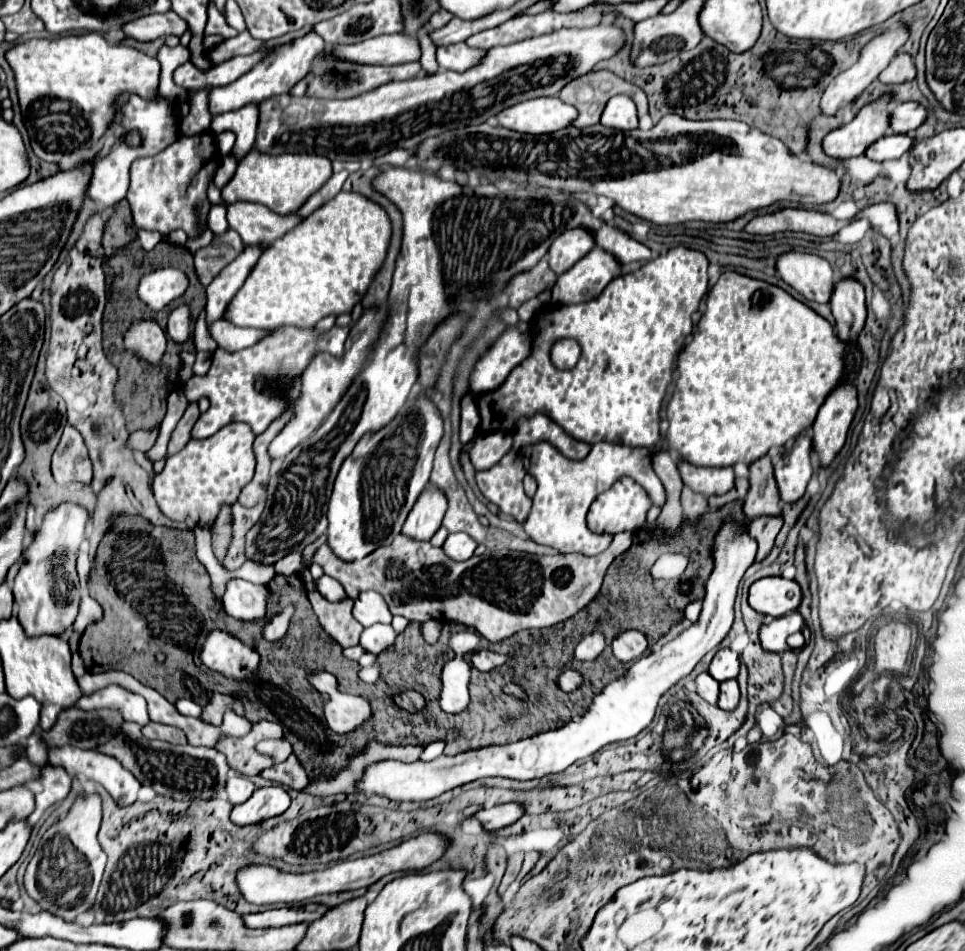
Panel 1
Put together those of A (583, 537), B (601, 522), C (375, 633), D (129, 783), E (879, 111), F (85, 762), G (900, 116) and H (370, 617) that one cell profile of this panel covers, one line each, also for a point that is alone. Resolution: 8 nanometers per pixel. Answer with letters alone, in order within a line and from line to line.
A
B
C
D F
E
G
H

